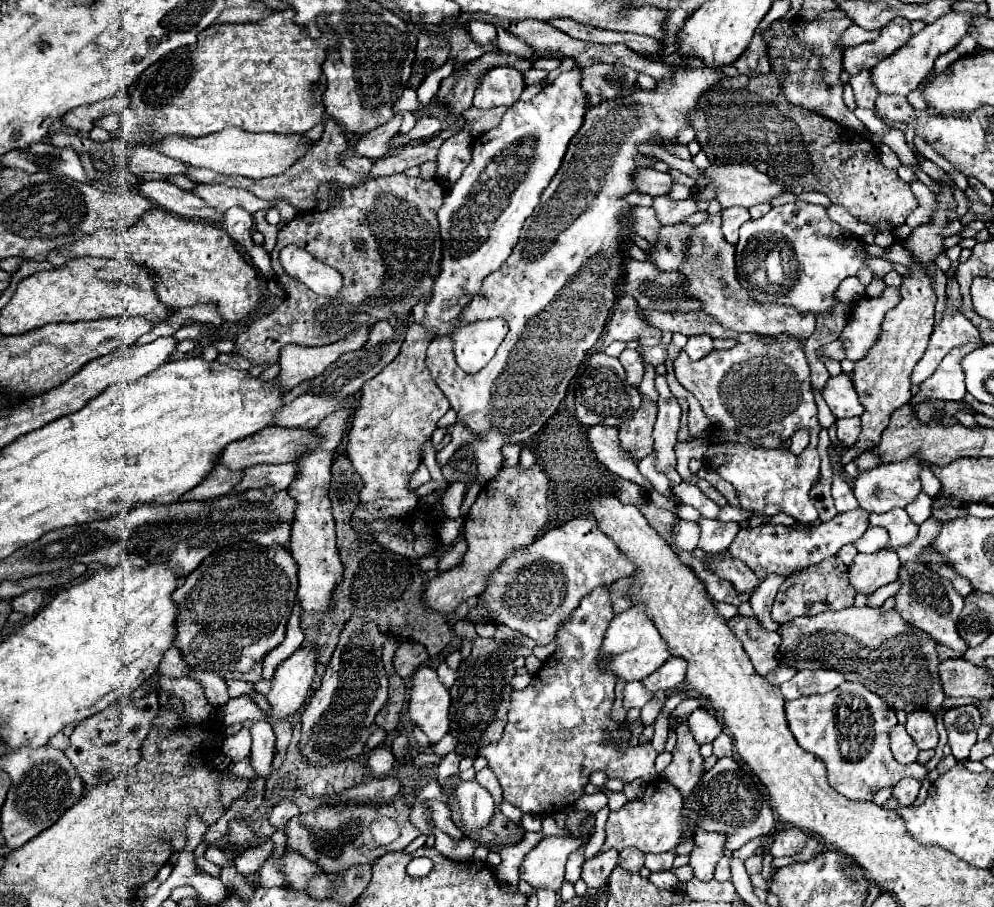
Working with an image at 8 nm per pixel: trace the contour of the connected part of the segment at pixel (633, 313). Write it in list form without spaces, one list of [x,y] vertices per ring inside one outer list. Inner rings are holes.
[[[625,294],[613,306],[613,314],[607,320],[607,332],[601,338],[601,350],[605,350],[615,340],[619,342],[639,340],[641,346],[657,346],[661,342],[669,344],[671,334],[653,330],[653,326],[645,326],[645,322],[641,322],[641,314],[637,314],[635,298]]]

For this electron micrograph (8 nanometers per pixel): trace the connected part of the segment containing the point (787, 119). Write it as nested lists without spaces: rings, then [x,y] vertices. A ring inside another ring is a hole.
[[[773,72],[759,76],[723,76],[719,84],[703,92],[695,110],[691,110],[687,118],[695,130],[695,140],[701,144],[701,150],[707,154],[711,164],[751,164],[759,172],[781,180],[795,196],[803,192],[823,192],[833,204],[845,206],[859,222],[867,222],[881,232],[895,232],[895,228],[903,226],[909,212],[917,206],[909,184],[903,182],[895,170],[887,170],[881,164],[877,146],[871,140],[825,116],[785,102]]]

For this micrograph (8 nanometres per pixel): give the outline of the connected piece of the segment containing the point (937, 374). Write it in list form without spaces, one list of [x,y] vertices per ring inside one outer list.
[[[965,344],[953,348],[939,364],[939,368],[921,384],[919,392],[909,402],[925,402],[925,400],[953,400],[959,402],[965,396],[965,374],[961,374],[961,360],[975,346]]]

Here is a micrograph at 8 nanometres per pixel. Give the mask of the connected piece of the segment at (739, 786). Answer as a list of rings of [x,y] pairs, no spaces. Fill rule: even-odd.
[[[721,758],[709,772],[705,772],[705,776],[691,792],[689,800],[683,804],[681,814],[685,818],[685,824],[689,824],[689,830],[683,832],[681,844],[677,844],[675,850],[671,850],[675,856],[691,852],[693,836],[697,830],[723,834],[725,850],[733,852],[741,848],[747,840],[767,836],[775,828],[775,814],[771,806],[767,806],[767,794],[765,788],[761,786],[761,780],[755,774],[745,774],[741,764],[735,762],[733,758]],[[727,798],[729,798],[729,806],[727,806]]]

